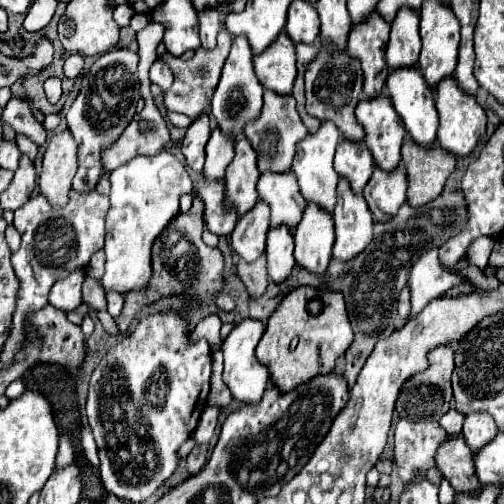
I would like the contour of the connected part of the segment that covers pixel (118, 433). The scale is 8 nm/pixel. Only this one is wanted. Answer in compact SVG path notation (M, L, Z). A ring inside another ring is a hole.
M173 309L153 313L109 349L89 379L87 421L99 449L99 475L103 487L129 503L149 499L179 467L179 447L191 437L199 415L205 409L211 377L211 347L205 339L189 341L189 321Z

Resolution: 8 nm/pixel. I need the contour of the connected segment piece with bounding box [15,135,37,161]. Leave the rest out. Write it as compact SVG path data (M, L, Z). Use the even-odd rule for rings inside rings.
M17 135L17 137L15 137L15 141L17 141L19 151L21 151L21 153L27 153L27 155L35 161L35 155L37 155L37 145L35 145L29 137L25 137L25 135Z

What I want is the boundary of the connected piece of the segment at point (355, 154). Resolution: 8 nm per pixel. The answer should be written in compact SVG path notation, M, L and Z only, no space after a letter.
M341 139L335 153L335 171L351 181L351 189L355 193L363 191L373 169L375 169L373 155L369 155L365 141L349 143L349 139Z

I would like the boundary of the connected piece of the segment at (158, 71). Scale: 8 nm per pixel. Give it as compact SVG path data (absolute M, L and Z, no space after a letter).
M157 59L157 61L151 65L149 77L151 77L151 83L159 85L163 91L167 91L167 89L173 85L173 73L169 71L169 67L165 67L165 63L161 63L161 59Z

